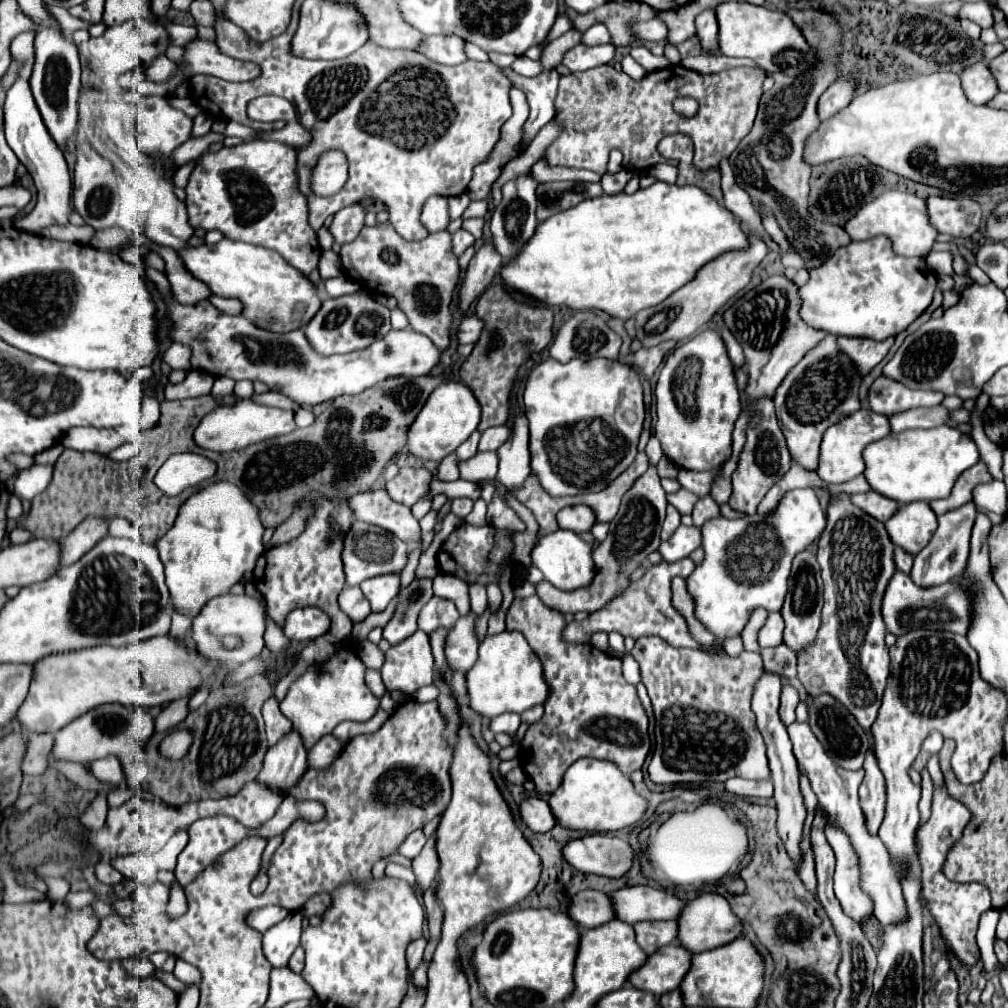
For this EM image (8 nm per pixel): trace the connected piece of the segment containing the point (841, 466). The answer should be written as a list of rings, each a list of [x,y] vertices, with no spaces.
[[[870,407],[858,409],[854,415],[848,415],[846,419],[842,419],[826,429],[826,435],[822,437],[822,443],[820,443],[820,461],[818,461],[816,473],[826,483],[844,483],[844,481],[854,479],[856,475],[860,475],[864,471],[862,449],[868,443],[878,441],[886,435],[890,435],[890,425],[888,425],[886,415],[874,413],[874,411],[870,411]]]

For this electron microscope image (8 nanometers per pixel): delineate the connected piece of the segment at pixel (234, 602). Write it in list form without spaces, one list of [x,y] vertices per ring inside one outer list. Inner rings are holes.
[[[218,595],[202,607],[194,617],[194,645],[200,655],[206,659],[224,661],[224,663],[242,663],[242,659],[252,659],[262,653],[264,647],[264,609],[262,605],[248,595]]]

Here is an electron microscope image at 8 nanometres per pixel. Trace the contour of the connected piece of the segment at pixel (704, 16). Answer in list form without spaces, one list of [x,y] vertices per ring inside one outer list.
[[[714,9],[700,13],[694,23],[696,23],[696,37],[700,41],[702,51],[706,51],[708,55],[716,55],[718,53],[718,23],[716,23]]]

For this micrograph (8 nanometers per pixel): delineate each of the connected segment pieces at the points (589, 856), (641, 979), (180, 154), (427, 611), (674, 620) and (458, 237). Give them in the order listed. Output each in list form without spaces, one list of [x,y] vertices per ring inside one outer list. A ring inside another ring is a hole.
[[[602,833],[570,839],[562,855],[576,871],[604,877],[622,877],[632,865],[630,845],[624,839]]]
[[[674,941],[650,955],[646,963],[638,967],[634,975],[630,975],[628,983],[636,989],[660,997],[662,993],[674,991],[680,985],[682,977],[690,967],[690,957],[692,955],[684,947],[680,947],[680,943]]]
[[[210,131],[208,134],[190,138],[172,153],[172,158],[178,167],[197,159],[202,153],[207,151],[207,146],[215,142],[223,142],[223,134]]]
[[[432,597],[426,607],[420,611],[420,617],[418,617],[418,627],[422,631],[426,631],[428,635],[440,627],[446,627],[450,629],[456,621],[458,621],[458,611],[456,611],[456,605],[448,599],[442,599],[442,597]]]
[[[680,559],[678,563],[658,563],[650,565],[642,579],[630,581],[630,587],[622,591],[620,595],[614,597],[612,603],[606,603],[606,607],[590,613],[588,619],[584,621],[572,621],[566,623],[562,631],[562,639],[566,643],[590,643],[590,637],[598,631],[618,631],[624,637],[644,637],[644,635],[658,635],[672,647],[690,647],[690,649],[700,649],[700,645],[690,637],[686,629],[686,621],[676,613],[672,607],[672,591],[670,591],[670,579],[674,575],[690,575],[694,569],[694,563],[690,559]]]
[[[458,229],[454,235],[452,235],[452,243],[454,243],[454,253],[456,255],[462,255],[466,251],[466,247],[474,245],[474,237],[472,233],[464,231],[464,229]]]

